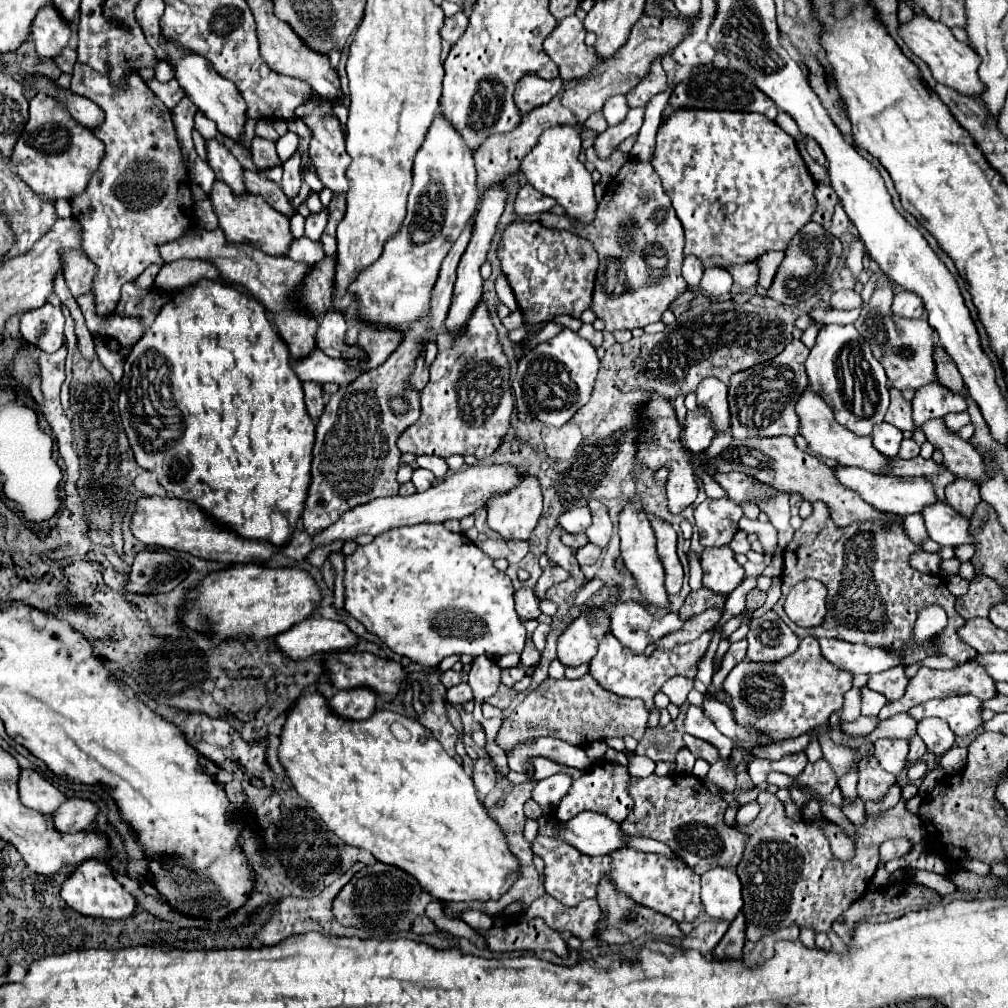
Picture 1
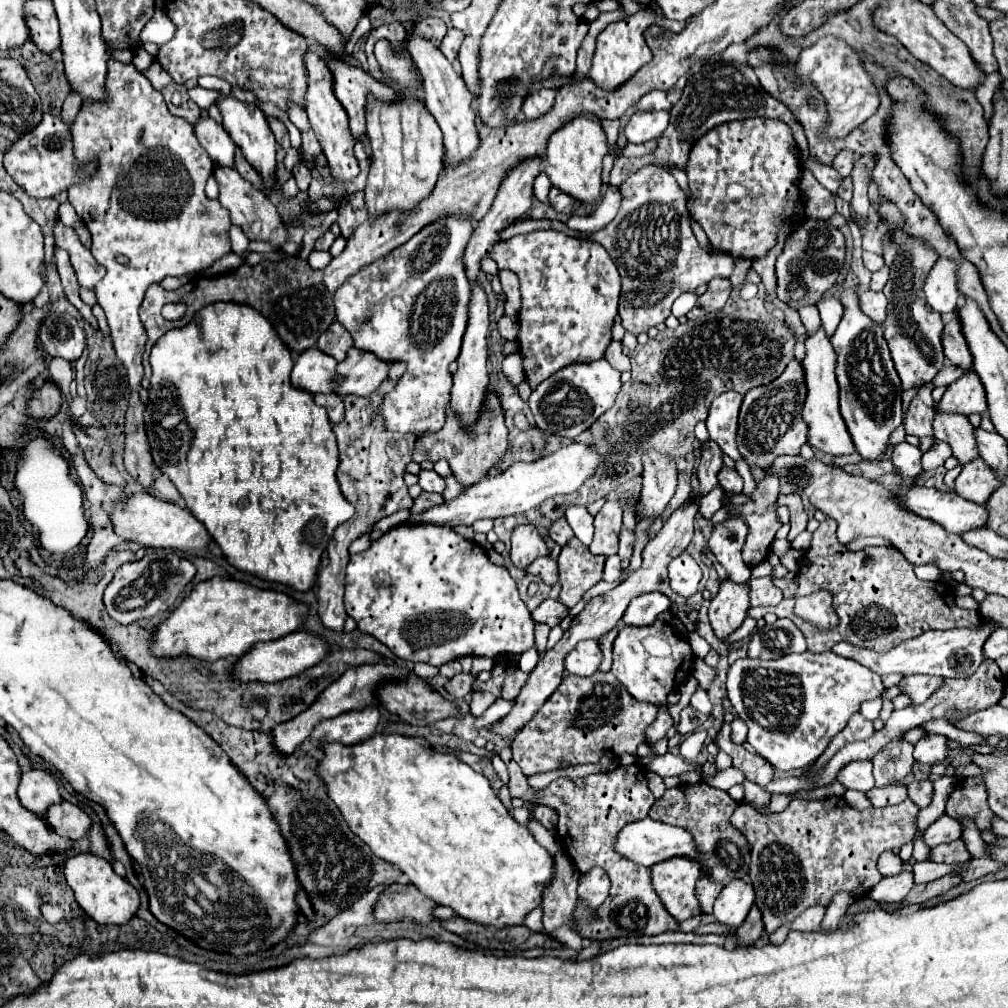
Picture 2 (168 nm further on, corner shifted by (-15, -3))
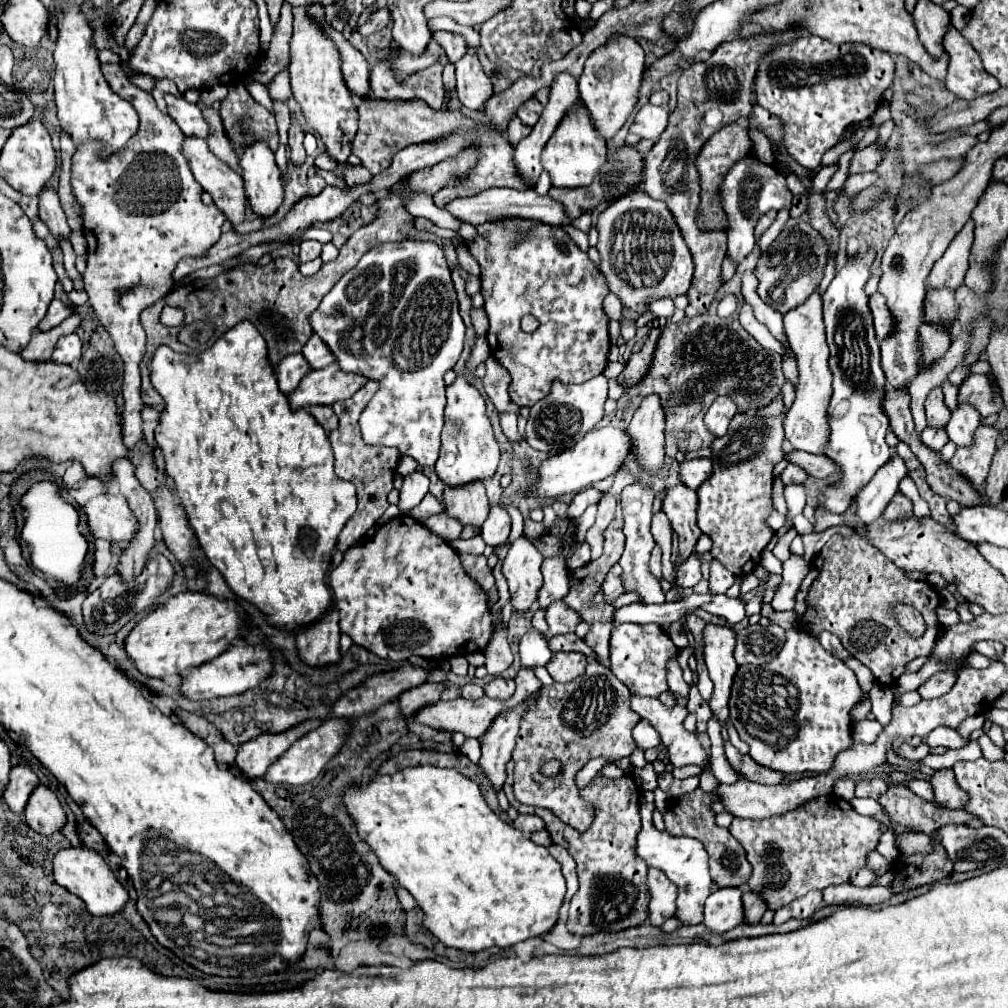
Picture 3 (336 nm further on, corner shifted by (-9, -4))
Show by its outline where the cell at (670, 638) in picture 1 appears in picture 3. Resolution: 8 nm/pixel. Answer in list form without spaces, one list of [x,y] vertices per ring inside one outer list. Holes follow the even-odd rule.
[[[834,534],[824,548],[820,550],[820,554],[812,560],[810,564],[810,572],[808,576],[802,580],[798,594],[796,594],[796,628],[808,630],[808,634],[812,638],[818,638],[820,632],[828,630],[832,634],[836,634],[844,648],[862,664],[866,664],[872,674],[876,676],[876,680],[884,686],[890,686],[894,680],[898,680],[898,676],[904,672],[904,666],[920,656],[929,656],[934,640],[940,634],[940,626],[937,619],[936,610],[940,606],[940,598],[934,586],[930,586],[926,580],[912,580],[906,576],[904,570],[900,570],[898,566],[894,566],[882,552],[878,552],[874,546],[866,544],[866,540],[862,540],[860,536],[852,534],[850,538],[842,538],[840,534]],[[894,604],[908,604],[912,608],[916,608],[926,622],[926,632],[920,638],[914,638],[910,632],[906,632],[898,620],[894,618]]]

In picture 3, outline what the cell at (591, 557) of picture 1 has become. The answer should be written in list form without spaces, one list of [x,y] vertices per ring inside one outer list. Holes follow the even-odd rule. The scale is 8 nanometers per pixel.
[[[614,564],[610,568],[610,572],[608,572],[608,576],[606,576],[604,584],[602,584],[602,592],[606,594],[608,600],[624,594],[624,590],[622,590],[622,568],[618,564]]]

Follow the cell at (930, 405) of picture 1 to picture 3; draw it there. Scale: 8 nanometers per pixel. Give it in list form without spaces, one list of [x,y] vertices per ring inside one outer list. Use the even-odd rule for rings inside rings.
[[[970,374],[966,382],[958,386],[958,404],[972,404],[982,418],[996,414],[1004,406],[1000,390],[994,388],[992,380],[984,374]]]

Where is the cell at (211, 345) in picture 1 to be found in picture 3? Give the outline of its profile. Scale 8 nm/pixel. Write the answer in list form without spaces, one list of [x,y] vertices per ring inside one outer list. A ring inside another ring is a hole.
[[[250,320],[238,322],[234,328],[224,332],[212,348],[204,350],[204,360],[196,360],[194,356],[174,352],[170,346],[158,346],[154,352],[152,360],[148,362],[150,368],[150,380],[156,388],[156,392],[164,398],[164,408],[160,412],[160,422],[158,422],[158,432],[156,432],[156,444],[164,454],[166,462],[166,476],[174,480],[176,492],[182,500],[182,506],[188,514],[188,522],[194,528],[194,534],[208,556],[208,560],[222,572],[226,584],[244,600],[256,604],[262,612],[266,612],[272,624],[284,626],[284,628],[298,628],[308,624],[310,620],[320,618],[330,602],[332,602],[332,592],[324,580],[326,570],[330,566],[330,552],[334,550],[334,542],[338,534],[342,532],[344,524],[348,518],[356,512],[356,488],[350,482],[342,482],[334,474],[334,454],[332,446],[328,442],[326,430],[318,424],[314,416],[310,416],[304,408],[292,410],[288,398],[280,392],[278,388],[278,378],[274,372],[274,366],[268,360],[268,350],[262,334],[258,334],[256,326]]]

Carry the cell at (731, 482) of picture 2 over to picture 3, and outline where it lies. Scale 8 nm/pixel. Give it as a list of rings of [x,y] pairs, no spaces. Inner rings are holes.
[[[690,458],[684,460],[680,464],[680,478],[686,486],[690,488],[698,488],[702,486],[702,482],[706,482],[712,476],[714,468],[712,468],[712,460],[710,458]]]

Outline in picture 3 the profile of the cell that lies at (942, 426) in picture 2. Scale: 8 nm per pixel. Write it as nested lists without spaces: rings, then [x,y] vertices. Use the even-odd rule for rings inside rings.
[[[934,388],[928,398],[926,398],[926,418],[930,428],[946,428],[950,422],[950,408],[944,404],[944,394],[942,388]]]

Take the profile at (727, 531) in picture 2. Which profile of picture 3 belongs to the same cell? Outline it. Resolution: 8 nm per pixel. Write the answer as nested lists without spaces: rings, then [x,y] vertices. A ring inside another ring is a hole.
[[[712,560],[710,562],[710,592],[712,594],[724,594],[734,582],[736,582],[736,576],[720,562],[720,560]]]

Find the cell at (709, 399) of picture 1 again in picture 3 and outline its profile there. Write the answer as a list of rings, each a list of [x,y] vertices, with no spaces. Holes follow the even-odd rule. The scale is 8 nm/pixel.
[[[718,396],[714,400],[714,404],[710,406],[710,410],[704,416],[704,424],[708,428],[708,432],[718,438],[718,434],[726,434],[726,428],[730,424],[730,418],[738,412],[736,404],[732,402],[730,396]]]

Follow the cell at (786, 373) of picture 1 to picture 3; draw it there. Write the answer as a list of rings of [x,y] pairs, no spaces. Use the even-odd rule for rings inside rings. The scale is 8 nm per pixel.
[[[782,396],[774,398],[768,406],[752,412],[738,412],[730,426],[728,432],[722,438],[716,438],[712,442],[712,462],[714,462],[714,474],[708,482],[704,482],[698,488],[698,526],[704,534],[712,538],[712,550],[710,554],[724,562],[726,568],[734,570],[736,576],[746,576],[754,572],[760,566],[762,550],[766,544],[774,538],[774,530],[768,526],[766,518],[772,514],[772,482],[774,482],[774,466],[784,458],[782,442],[784,442],[784,420],[786,420],[786,406]]]

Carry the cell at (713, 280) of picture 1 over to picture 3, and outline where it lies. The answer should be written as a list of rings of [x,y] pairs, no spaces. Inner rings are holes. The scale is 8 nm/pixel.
[[[746,160],[738,162],[730,174],[726,174],[726,182],[722,186],[722,200],[726,206],[726,214],[730,218],[728,234],[728,260],[740,264],[754,248],[754,226],[758,218],[770,210],[777,212],[783,208],[790,208],[794,194],[786,186],[786,176],[780,174],[774,166],[762,164],[760,160]]]

